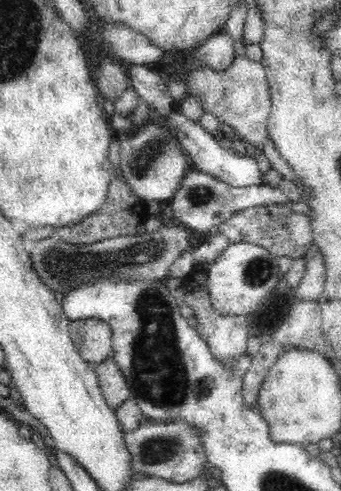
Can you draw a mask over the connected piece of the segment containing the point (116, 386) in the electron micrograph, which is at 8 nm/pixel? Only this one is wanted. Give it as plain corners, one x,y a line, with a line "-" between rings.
112,357
106,359
100,365
94,365
94,369
96,369
96,375
98,375
98,385
100,385
102,397
106,399
108,407
116,413
122,407
122,403
132,399
130,389
126,385
126,379
120,373
120,369
116,367

